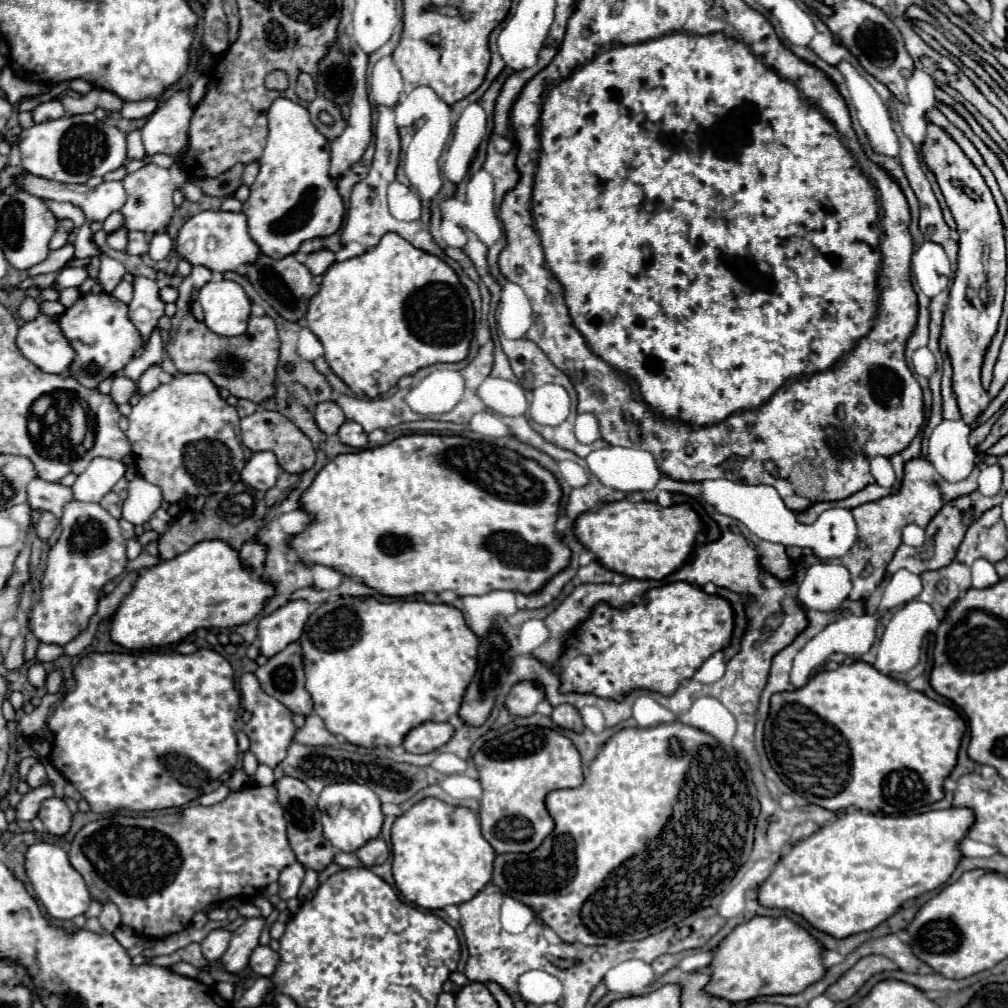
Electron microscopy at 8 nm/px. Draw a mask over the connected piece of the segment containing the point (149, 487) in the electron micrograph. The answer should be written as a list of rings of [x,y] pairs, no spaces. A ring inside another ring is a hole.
[[[141,475],[129,481],[129,497],[123,503],[123,517],[133,525],[143,525],[151,519],[151,515],[161,507],[163,493],[157,485],[145,481]]]

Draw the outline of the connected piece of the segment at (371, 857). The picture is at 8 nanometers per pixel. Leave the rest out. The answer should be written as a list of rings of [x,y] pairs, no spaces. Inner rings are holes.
[[[381,837],[369,841],[367,845],[357,849],[357,859],[365,865],[365,867],[373,867],[373,865],[381,865],[387,861],[389,857],[389,847],[385,845],[385,841]]]

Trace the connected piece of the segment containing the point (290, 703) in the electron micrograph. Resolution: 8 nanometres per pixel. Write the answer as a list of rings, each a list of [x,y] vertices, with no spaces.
[[[291,643],[271,657],[267,665],[255,671],[255,677],[259,679],[261,689],[287,705],[291,713],[303,717],[313,713],[313,699],[305,689],[303,653],[299,643]]]

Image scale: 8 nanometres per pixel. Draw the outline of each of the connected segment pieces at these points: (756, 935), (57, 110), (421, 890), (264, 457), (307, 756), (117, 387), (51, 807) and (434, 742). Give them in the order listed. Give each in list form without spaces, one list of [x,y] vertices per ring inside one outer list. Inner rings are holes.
[[[753,917],[751,921],[747,921],[747,923],[743,923],[743,925],[737,925],[737,927],[713,949],[713,959],[711,959],[711,965],[709,965],[709,967],[711,967],[711,981],[703,987],[703,991],[709,993],[709,995],[713,995],[713,997],[727,999],[727,1001],[731,1001],[731,1003],[751,1001],[751,999],[761,997],[761,995],[793,995],[793,993],[801,993],[803,989],[807,989],[807,985],[811,985],[811,983],[815,983],[815,981],[819,981],[819,979],[823,977],[825,967],[823,967],[821,955],[823,955],[823,947],[821,947],[803,927],[795,925],[791,919],[787,919],[787,917]]]
[[[47,101],[33,109],[33,123],[43,123],[49,119],[59,119],[65,115],[65,109],[59,101]]]
[[[425,797],[395,819],[391,827],[393,879],[399,893],[423,907],[443,909],[475,897],[493,873],[495,851],[481,835],[477,815],[467,807],[451,807],[435,797]]]
[[[261,451],[261,453],[253,453],[251,459],[245,463],[241,471],[241,481],[257,491],[267,491],[275,485],[279,473],[281,467],[275,455],[269,451]]]
[[[295,741],[291,743],[287,757],[275,767],[275,779],[281,779],[285,775],[301,779],[317,795],[329,783],[355,781],[361,785],[369,785],[377,793],[381,803],[397,803],[397,805],[411,799],[417,791],[443,781],[443,773],[435,771],[433,767],[415,767],[415,765],[397,763],[385,757],[375,757],[367,753],[361,755],[361,753],[351,753],[335,747],[307,747]]]
[[[115,377],[109,395],[115,401],[115,405],[123,405],[123,403],[129,401],[129,397],[133,395],[135,389],[137,389],[137,383],[135,381],[131,381],[127,377]]]
[[[57,797],[43,801],[39,809],[39,819],[43,821],[43,825],[51,835],[65,835],[71,827],[71,811],[65,805],[65,801]]]
[[[423,723],[409,731],[403,747],[409,753],[431,753],[443,747],[453,737],[453,733],[455,729],[451,723]]]

